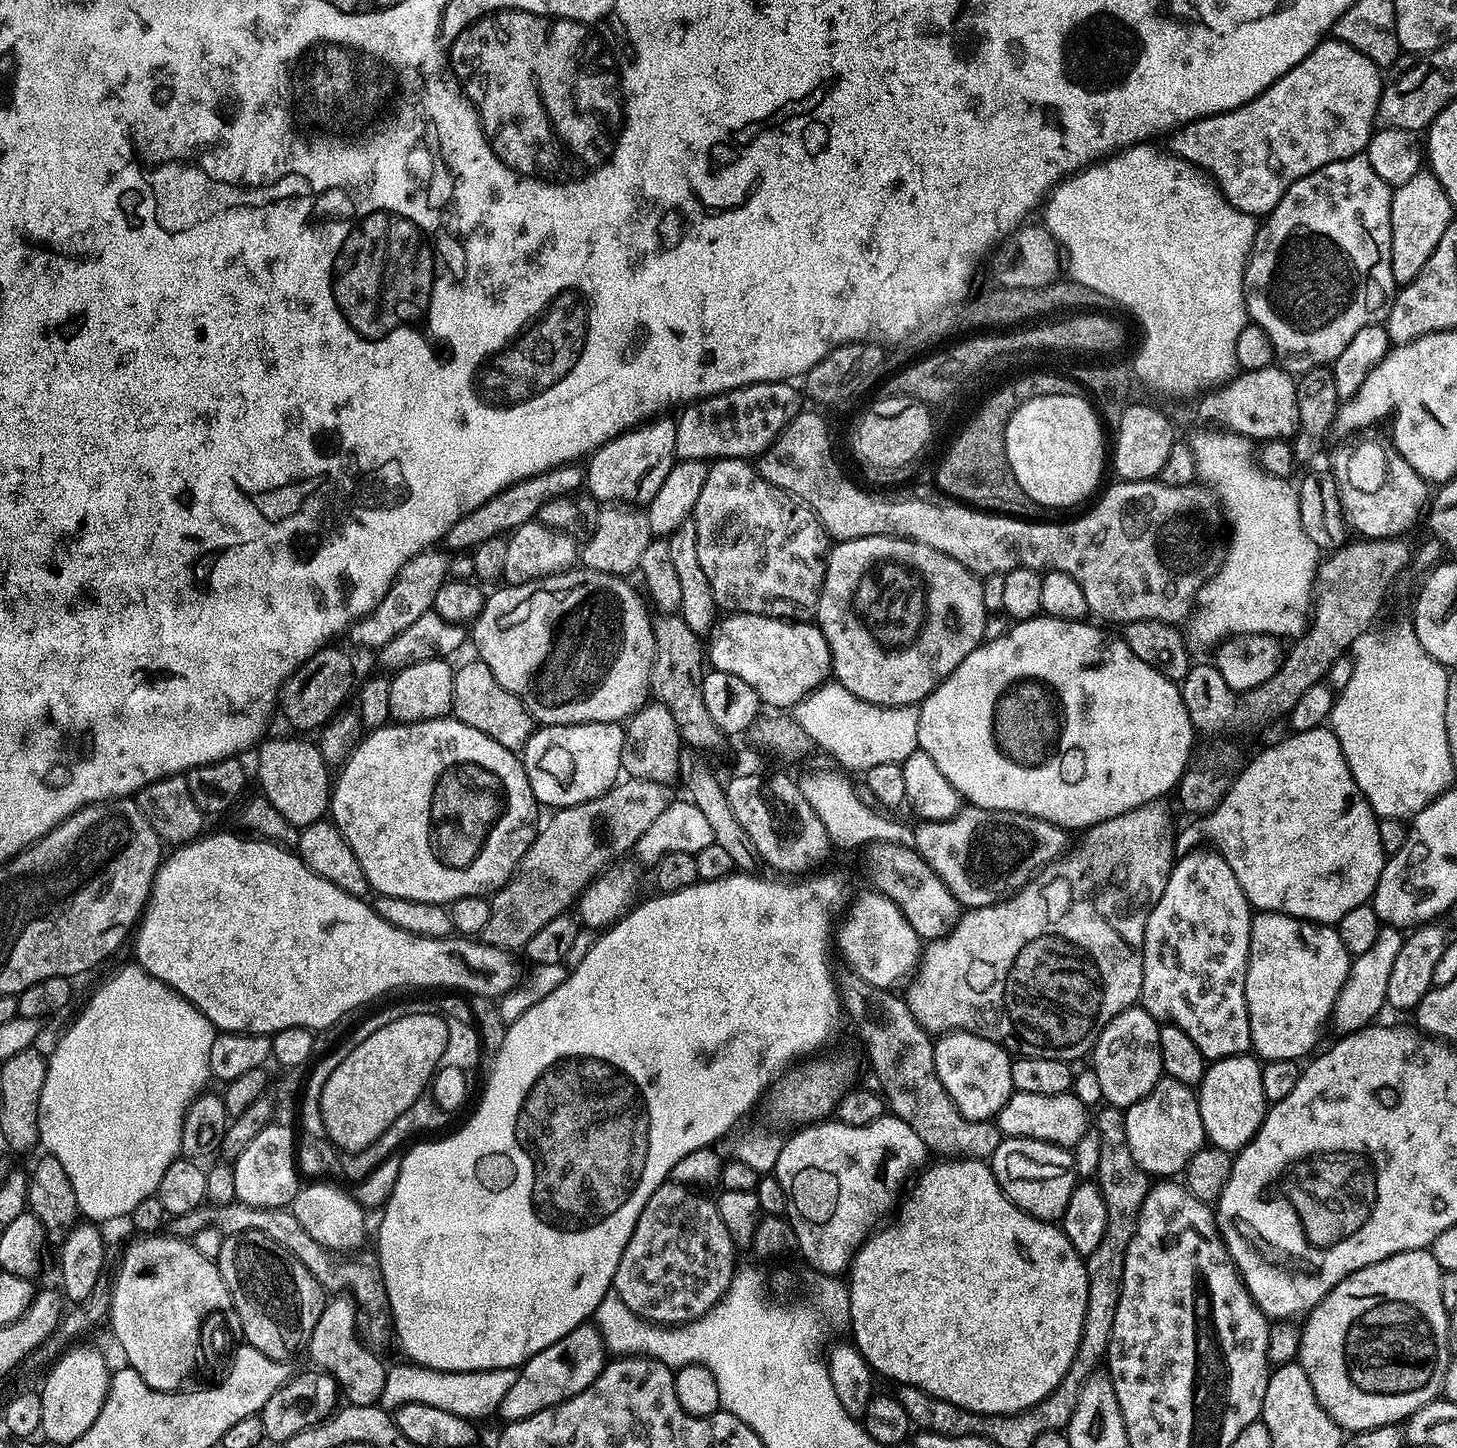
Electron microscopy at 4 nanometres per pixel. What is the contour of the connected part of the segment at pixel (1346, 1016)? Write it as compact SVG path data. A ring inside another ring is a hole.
M1381 926L1378 938L1374 938L1370 950L1366 954L1354 957L1348 967L1348 977L1338 994L1336 1004L1332 1007L1330 1024L1337 1028L1337 1033L1347 1034L1359 1032L1361 1028L1369 1027L1380 1011L1386 1008L1386 985L1390 982L1390 970L1394 970L1394 962L1398 958L1398 950L1402 950L1405 933L1399 928Z

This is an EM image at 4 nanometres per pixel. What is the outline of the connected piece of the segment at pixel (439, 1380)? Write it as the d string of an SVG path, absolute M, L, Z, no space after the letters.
M403 1362L392 1364L386 1374L386 1386L382 1389L379 1405L384 1409L395 1410L403 1404L422 1402L422 1406L438 1406L438 1410L458 1415L464 1420L479 1422L483 1416L497 1411L510 1390L514 1375L511 1368L495 1368L494 1370L478 1370L477 1372L443 1372L433 1368L424 1368L420 1364Z

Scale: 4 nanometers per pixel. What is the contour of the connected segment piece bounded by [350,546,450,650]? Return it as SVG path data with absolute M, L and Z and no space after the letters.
M433 546L423 552L418 553L402 570L397 574L396 581L390 586L388 593L378 602L378 606L369 616L352 625L350 637L356 644L365 644L368 648L379 650L386 642L390 642L406 626L411 626L422 614L433 611L432 603L434 594L438 594L440 587L445 580L449 579L448 561L450 559L447 551L439 552L439 547Z

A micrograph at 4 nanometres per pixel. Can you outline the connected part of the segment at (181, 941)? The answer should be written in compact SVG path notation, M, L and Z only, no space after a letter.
M228 832L208 835L201 835L190 844L177 847L173 851L176 853L169 860L167 857L156 871L156 876L152 880L152 894L148 898L142 919L134 932L134 940L136 936L135 963L146 969L154 978L169 984L177 994L187 998L211 1022L213 1028L220 1032L271 1034L278 1030L286 1030L286 1026L328 1030L324 1028L338 1023L347 1012L354 1011L359 1004L368 1004L375 996L380 996L383 992L390 991L391 988L444 988L440 990L459 990L469 997L499 998L520 983L522 967L520 968L519 962L508 953L511 951L507 947L486 944L479 939L465 938L459 934L449 934L442 938L426 938L415 936L406 930L398 930L398 926L390 926L390 922L382 919L367 899L346 894L346 890L338 890L334 882L326 882L326 878L311 872L295 851L273 844L271 840L245 838L243 835L231 836Z

